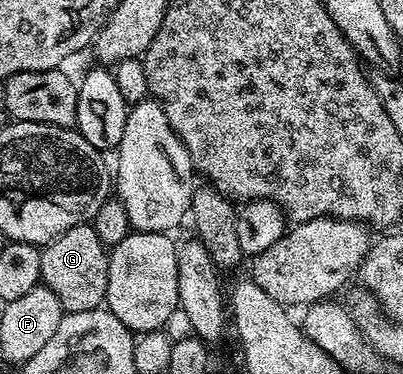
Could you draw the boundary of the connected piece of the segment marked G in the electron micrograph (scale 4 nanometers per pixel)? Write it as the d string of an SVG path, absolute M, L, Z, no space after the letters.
M90 224L70 228L41 249L41 283L58 296L62 308L69 314L101 309L108 296L109 253L109 247L102 244L98 232Z

